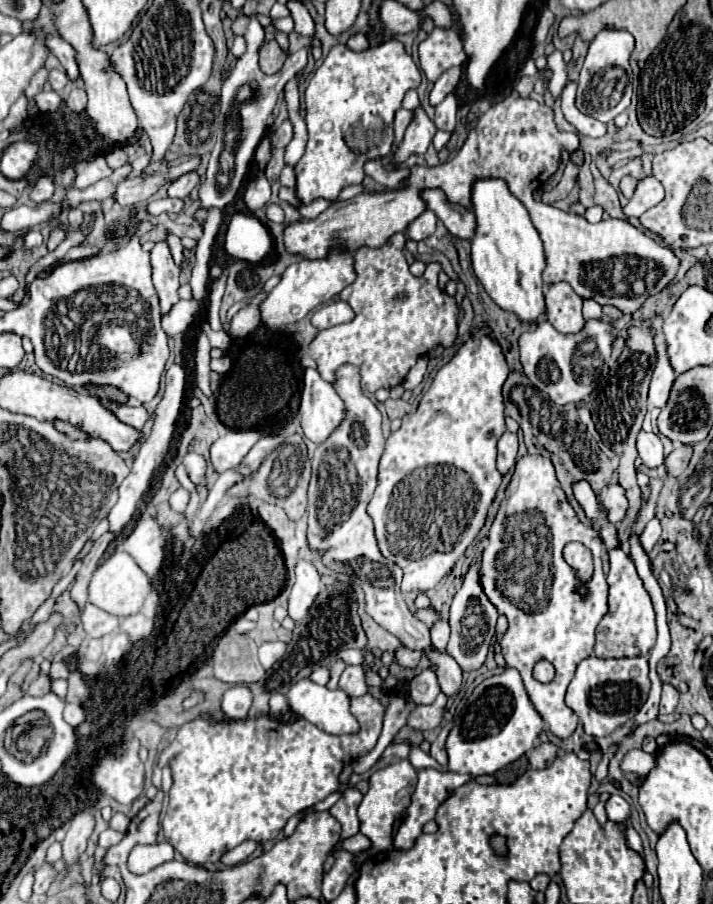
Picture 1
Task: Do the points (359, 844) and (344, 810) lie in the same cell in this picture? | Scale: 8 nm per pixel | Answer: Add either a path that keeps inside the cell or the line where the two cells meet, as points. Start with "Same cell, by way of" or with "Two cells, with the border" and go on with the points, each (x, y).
Two cells, with the border (342, 844), (345, 839), (352, 838), (353, 835), (356, 835), (360, 832)

